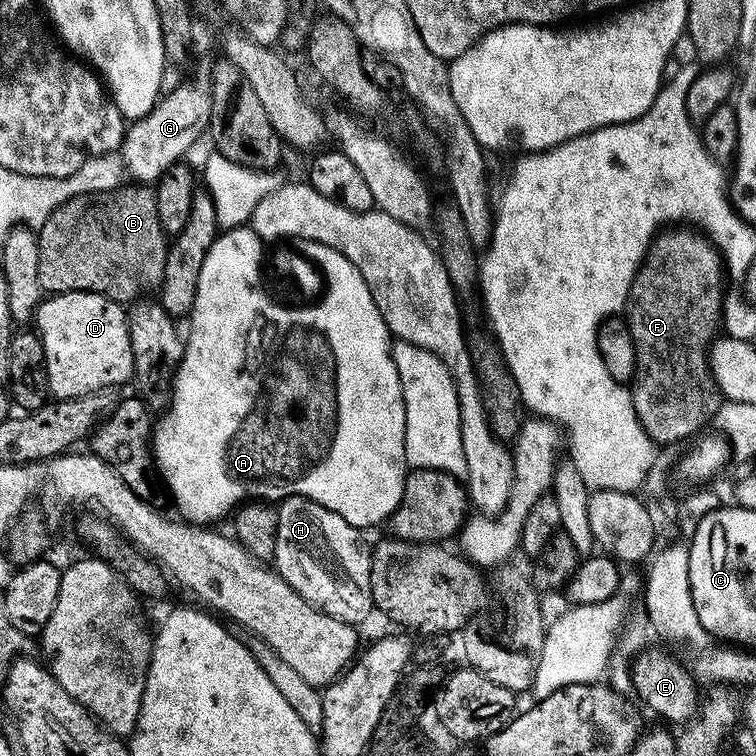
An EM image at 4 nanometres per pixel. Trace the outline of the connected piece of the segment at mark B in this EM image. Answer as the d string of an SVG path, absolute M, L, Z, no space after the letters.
M124 184L114 190L105 192L87 192L81 196L70 198L46 218L46 222L38 230L38 282L42 282L45 293L55 294L58 292L97 292L106 298L116 300L118 303L127 305L135 302L149 294L155 293L159 289L164 271L166 270L166 258L168 257L169 237L162 230L162 222L158 218L158 202L156 201L156 191L146 184Z

